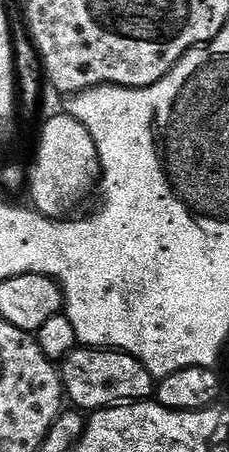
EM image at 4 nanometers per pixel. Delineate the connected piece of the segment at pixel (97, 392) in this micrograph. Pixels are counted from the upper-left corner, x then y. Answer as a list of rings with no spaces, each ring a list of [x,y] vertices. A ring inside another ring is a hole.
[[[77,346],[63,357],[61,361],[61,379],[63,390],[68,401],[71,400],[76,409],[90,414],[101,408],[110,408],[117,404],[128,402],[147,402],[156,395],[156,377],[149,374],[149,370],[140,360],[133,358],[127,352],[117,352],[113,348],[88,348]]]

